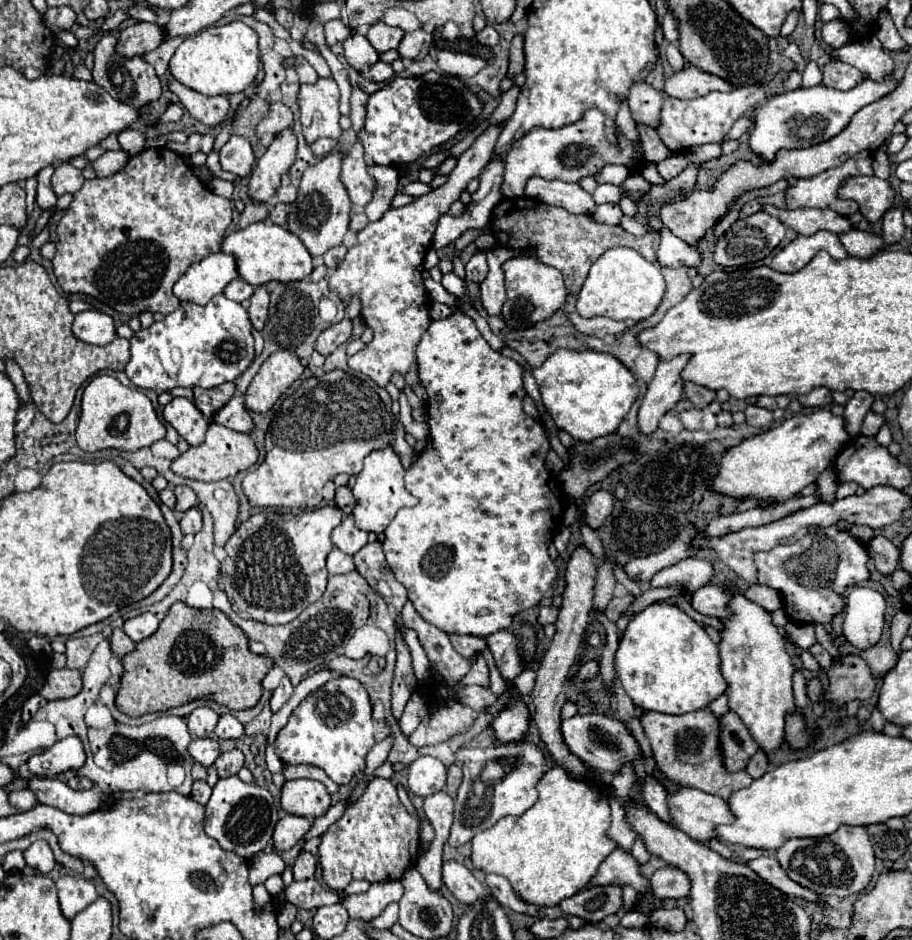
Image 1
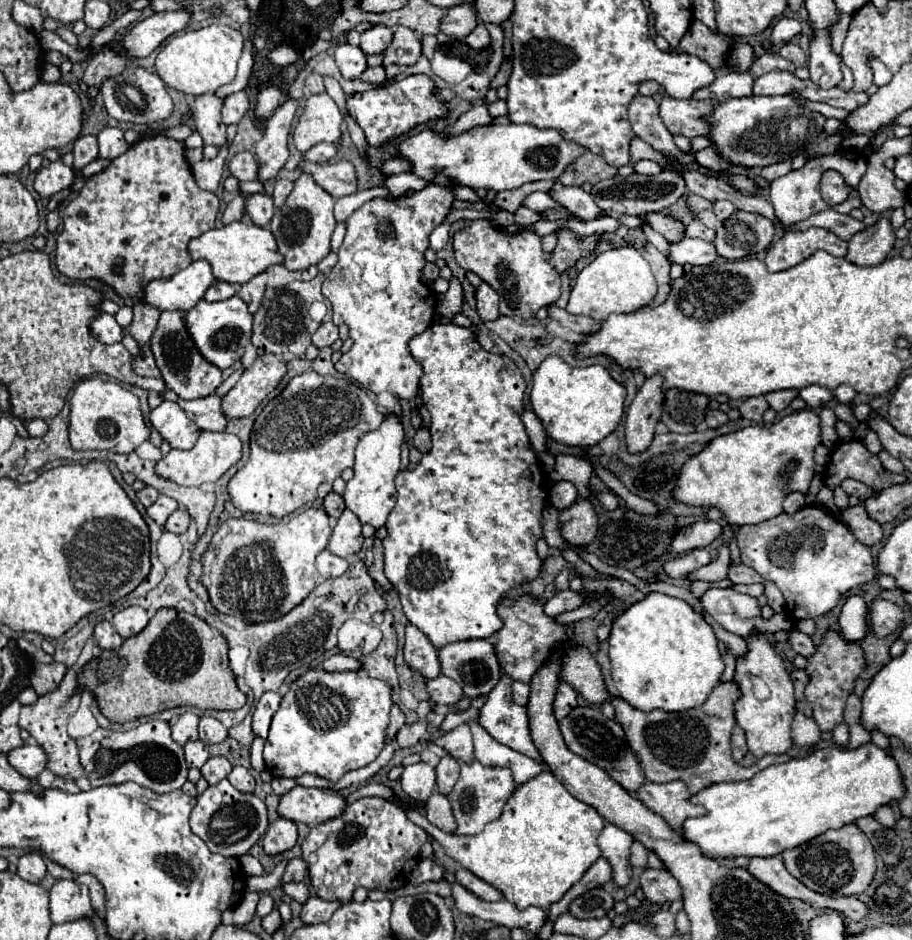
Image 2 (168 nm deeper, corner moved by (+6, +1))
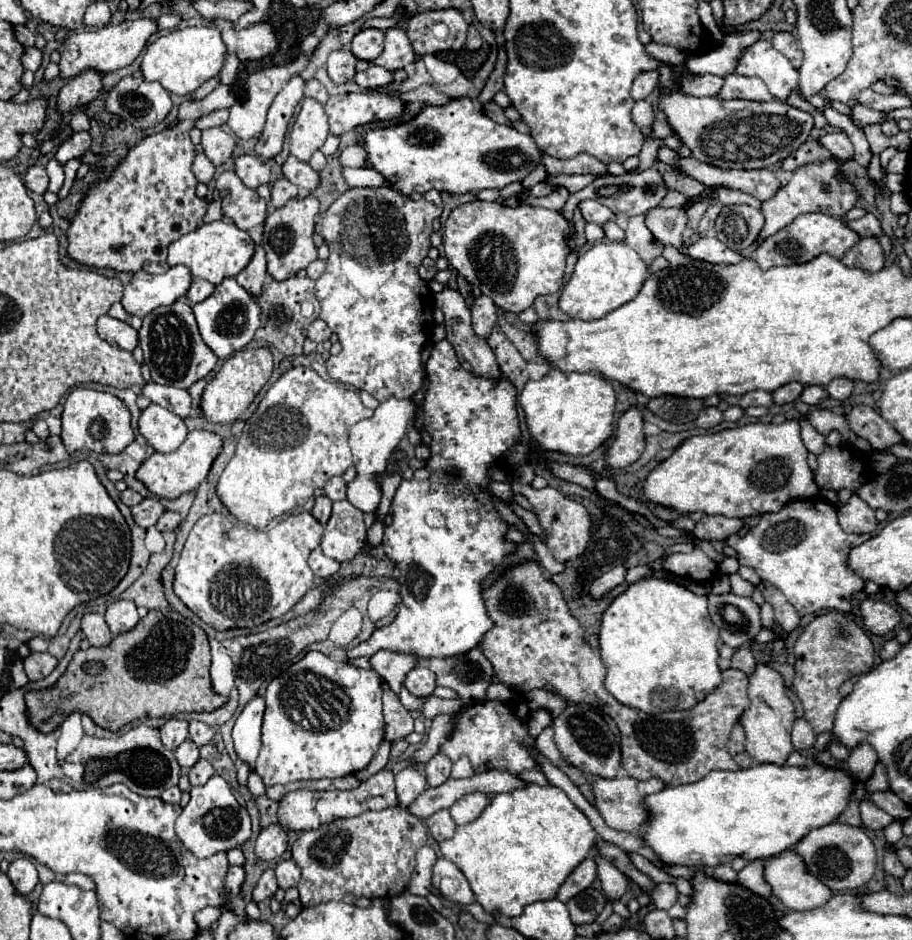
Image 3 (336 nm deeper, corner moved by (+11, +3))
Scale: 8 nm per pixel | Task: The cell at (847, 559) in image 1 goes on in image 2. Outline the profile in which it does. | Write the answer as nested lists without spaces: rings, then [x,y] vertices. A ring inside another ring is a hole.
[[[805,506],[795,514],[779,514],[755,526],[741,526],[737,542],[741,550],[741,562],[751,566],[755,572],[771,580],[781,590],[785,598],[785,612],[793,620],[803,620],[803,618],[817,620],[819,616],[833,610],[845,592],[849,592],[859,584],[871,582],[877,576],[869,546],[855,540],[855,536],[851,536],[845,524],[825,514],[819,506]]]

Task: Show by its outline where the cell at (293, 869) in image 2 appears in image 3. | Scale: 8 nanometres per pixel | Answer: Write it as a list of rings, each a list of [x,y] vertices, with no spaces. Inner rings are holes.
[[[282,860],[278,866],[276,866],[276,878],[278,878],[278,886],[288,890],[292,886],[298,884],[300,880],[300,868],[296,866],[294,860]]]

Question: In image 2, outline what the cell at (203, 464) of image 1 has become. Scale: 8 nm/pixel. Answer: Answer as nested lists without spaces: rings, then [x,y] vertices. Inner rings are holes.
[[[201,432],[195,448],[171,450],[163,460],[157,462],[155,472],[161,478],[173,480],[181,486],[201,486],[205,482],[217,482],[233,464],[241,460],[241,440],[229,432]]]

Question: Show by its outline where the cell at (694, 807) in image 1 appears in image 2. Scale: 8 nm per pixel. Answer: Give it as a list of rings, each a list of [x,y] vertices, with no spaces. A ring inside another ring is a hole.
[[[679,780],[665,784],[647,782],[633,796],[641,800],[649,810],[663,816],[665,822],[677,832],[683,832],[683,822],[687,818],[707,814],[707,810],[701,804],[691,804],[693,794],[687,792],[687,786]]]

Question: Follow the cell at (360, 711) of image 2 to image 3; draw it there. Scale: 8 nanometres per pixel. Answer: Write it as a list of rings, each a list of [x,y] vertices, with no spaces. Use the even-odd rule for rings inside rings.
[[[310,650],[266,688],[262,750],[256,774],[264,786],[296,780],[342,778],[364,770],[384,740],[382,678],[374,670],[334,662]]]

